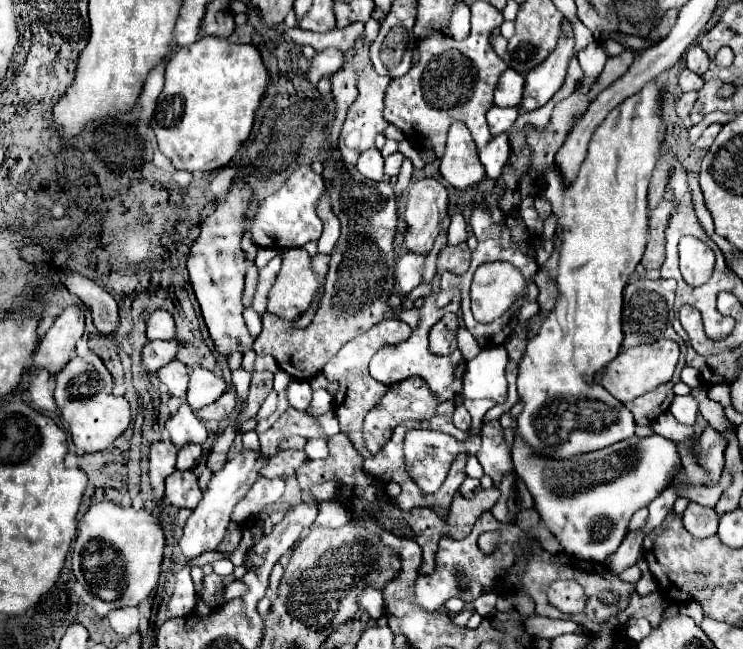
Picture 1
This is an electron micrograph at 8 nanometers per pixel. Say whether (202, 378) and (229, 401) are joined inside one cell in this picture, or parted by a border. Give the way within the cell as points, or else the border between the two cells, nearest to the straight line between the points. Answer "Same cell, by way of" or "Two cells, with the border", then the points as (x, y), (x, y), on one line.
Two cells, with the border (195, 412), (206, 405), (210, 405), (210, 403), (219, 399), (227, 391)

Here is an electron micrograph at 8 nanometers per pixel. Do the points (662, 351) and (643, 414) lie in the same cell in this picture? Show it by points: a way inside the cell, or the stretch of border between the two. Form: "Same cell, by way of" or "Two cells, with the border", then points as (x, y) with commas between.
Two cells, with the border (626, 404), (636, 399), (636, 397), (649, 393), (652, 389), (656, 389), (656, 387), (664, 383), (668, 383), (673, 377), (677, 365)

